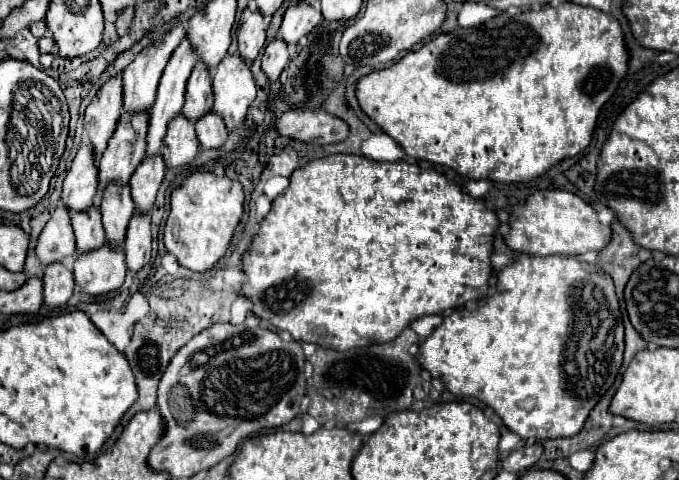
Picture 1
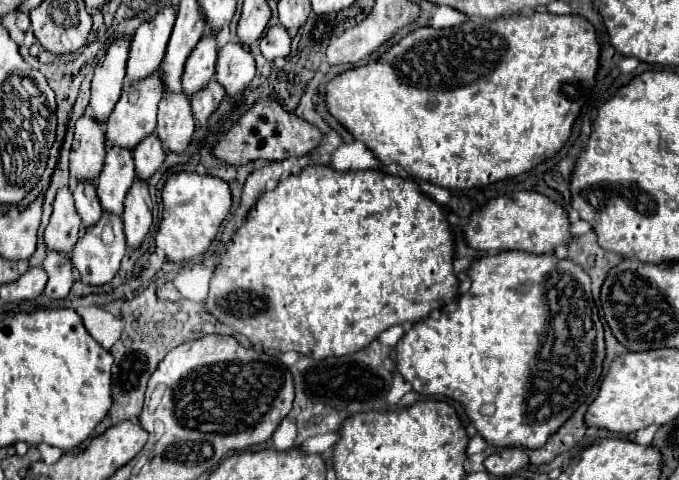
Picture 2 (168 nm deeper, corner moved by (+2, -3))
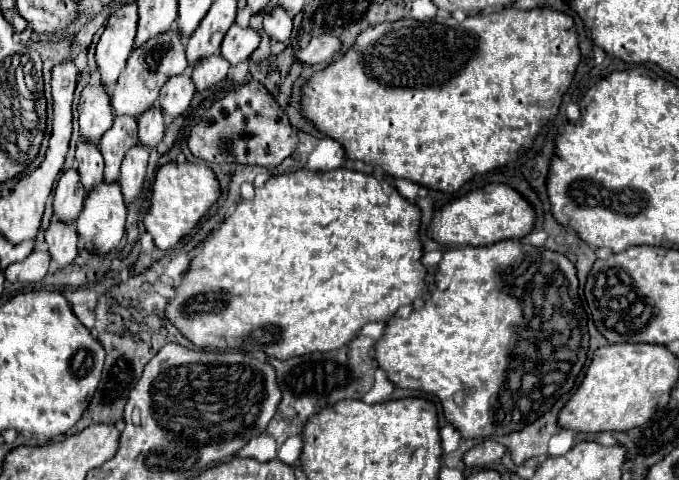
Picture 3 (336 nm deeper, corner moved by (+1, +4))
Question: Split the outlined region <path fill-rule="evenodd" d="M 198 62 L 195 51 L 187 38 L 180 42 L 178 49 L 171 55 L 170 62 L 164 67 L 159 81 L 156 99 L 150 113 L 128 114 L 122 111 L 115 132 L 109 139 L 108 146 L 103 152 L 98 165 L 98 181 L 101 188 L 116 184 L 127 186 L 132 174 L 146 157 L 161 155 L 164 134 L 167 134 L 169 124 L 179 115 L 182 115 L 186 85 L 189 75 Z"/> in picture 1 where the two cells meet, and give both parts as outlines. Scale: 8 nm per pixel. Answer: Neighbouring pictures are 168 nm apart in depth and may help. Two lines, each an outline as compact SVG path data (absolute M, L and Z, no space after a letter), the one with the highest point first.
M187 38L180 42L178 49L171 55L170 62L164 67L163 75L159 81L156 99L153 107L150 108L149 125L146 137L146 157L154 157L161 155L161 146L163 146L164 134L167 134L169 124L179 115L182 115L184 106L184 98L186 94L186 85L189 75L198 62L195 51L191 47L191 43Z
M122 111L115 132L97 161L101 188L112 184L128 185L132 174L146 158L148 125L149 113L128 114Z

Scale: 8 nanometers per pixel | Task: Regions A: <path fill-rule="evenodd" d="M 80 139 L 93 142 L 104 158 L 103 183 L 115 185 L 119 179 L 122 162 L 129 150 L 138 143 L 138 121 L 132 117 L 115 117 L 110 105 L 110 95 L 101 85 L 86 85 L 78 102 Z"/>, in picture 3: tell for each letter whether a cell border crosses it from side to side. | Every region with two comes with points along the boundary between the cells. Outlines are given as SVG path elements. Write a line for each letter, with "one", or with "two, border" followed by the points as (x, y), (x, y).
A: two, border (115, 117), (112, 124), (96, 144)

